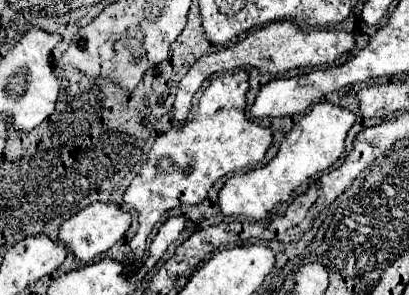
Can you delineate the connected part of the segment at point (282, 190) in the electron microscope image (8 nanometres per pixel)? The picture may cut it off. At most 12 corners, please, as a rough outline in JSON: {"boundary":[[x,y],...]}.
{"boundary":[[317,103],[273,161],[227,179],[221,213],[263,221],[345,151],[355,115]]}

